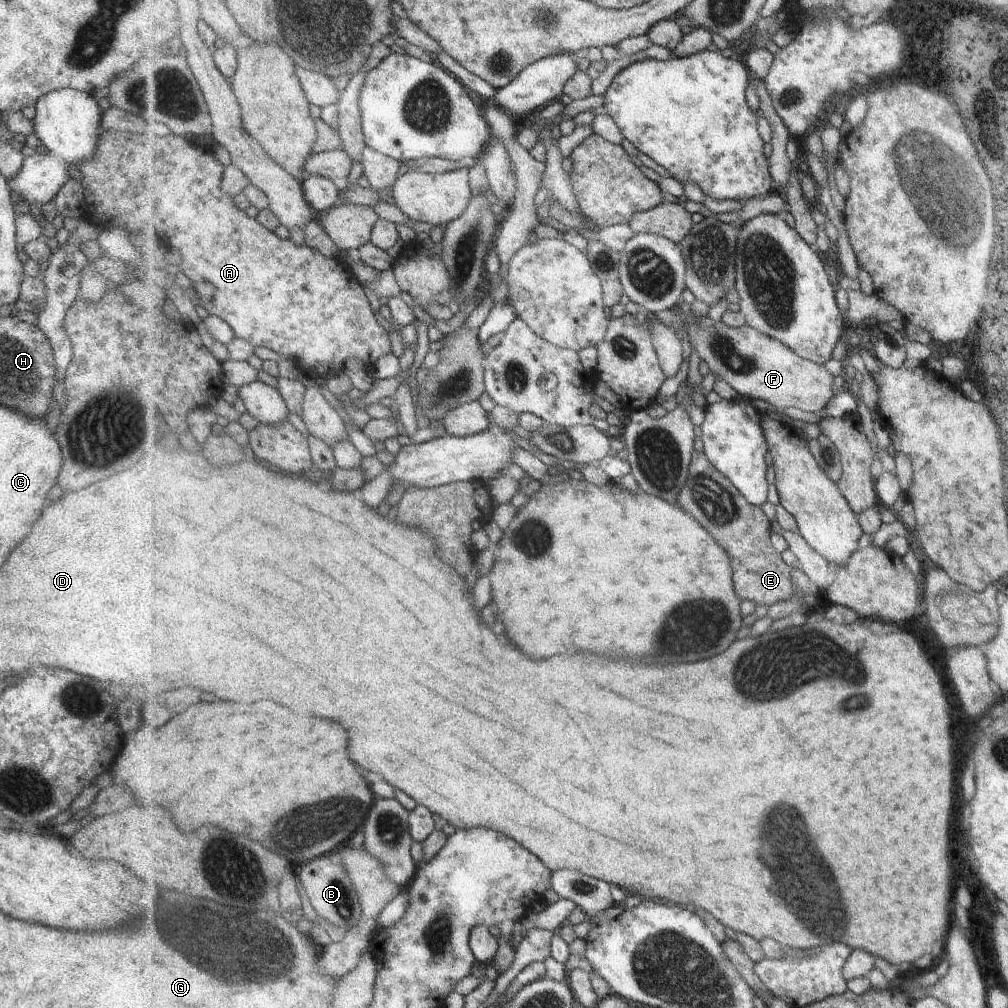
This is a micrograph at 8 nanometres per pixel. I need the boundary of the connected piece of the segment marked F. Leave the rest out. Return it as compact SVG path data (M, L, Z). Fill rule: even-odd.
M690 316L686 326L689 342L700 358L709 366L717 378L730 384L741 398L763 400L773 407L786 409L795 407L808 413L823 410L834 397L833 377L825 366L801 358L784 342L771 338L749 324L731 327L718 321L711 324L706 316L699 319Z

